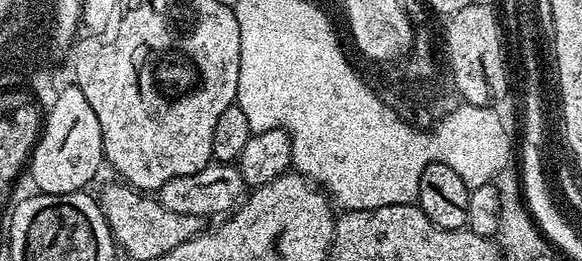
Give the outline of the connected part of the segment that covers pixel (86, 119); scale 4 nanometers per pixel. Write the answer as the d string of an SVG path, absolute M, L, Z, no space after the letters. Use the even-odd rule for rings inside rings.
M75 86L62 90L58 93L58 102L47 109L42 120L40 139L32 149L30 172L32 168L32 180L40 187L37 189L50 196L87 189L100 164L102 168L104 163L102 126L98 126L98 118L90 102L86 102L86 94L82 94L82 90Z

